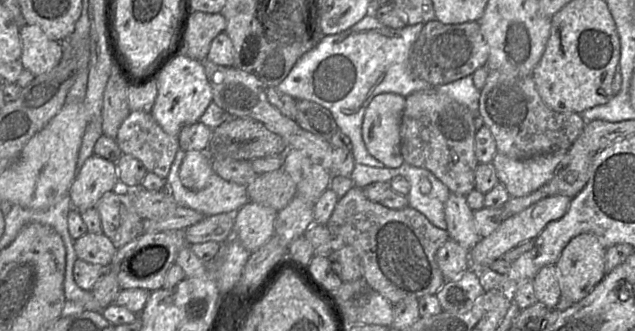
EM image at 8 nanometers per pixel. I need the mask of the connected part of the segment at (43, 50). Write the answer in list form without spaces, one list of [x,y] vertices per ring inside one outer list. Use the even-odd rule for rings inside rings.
[[[23,25],[20,28],[20,37],[22,52],[19,60],[23,68],[35,77],[49,72],[60,61],[60,42],[49,38],[38,25]]]

